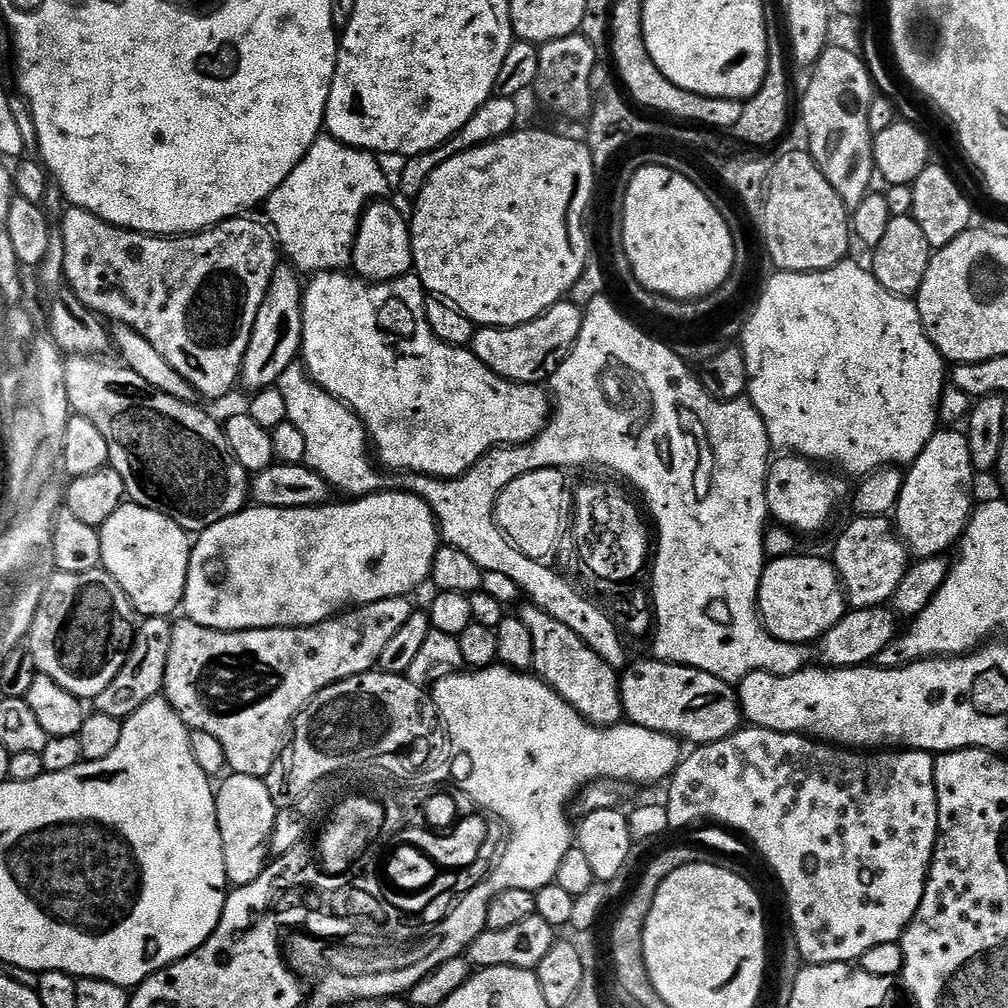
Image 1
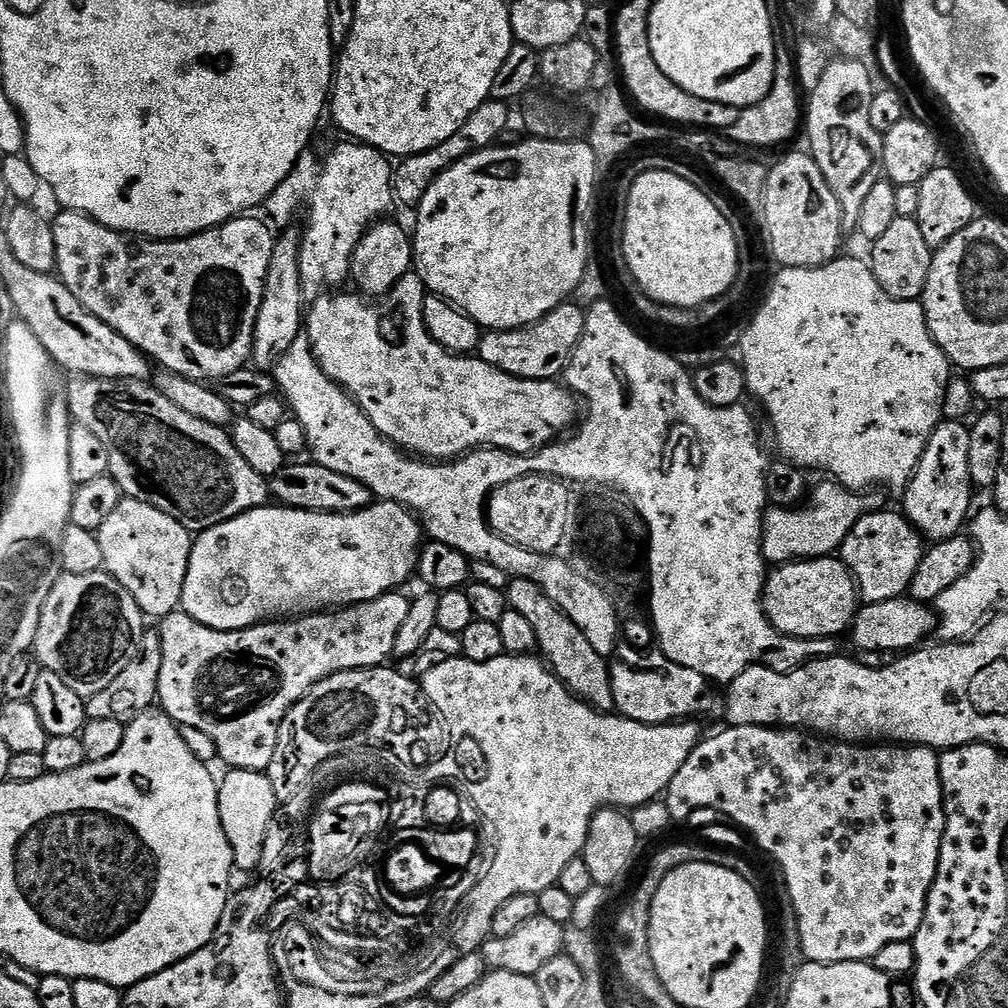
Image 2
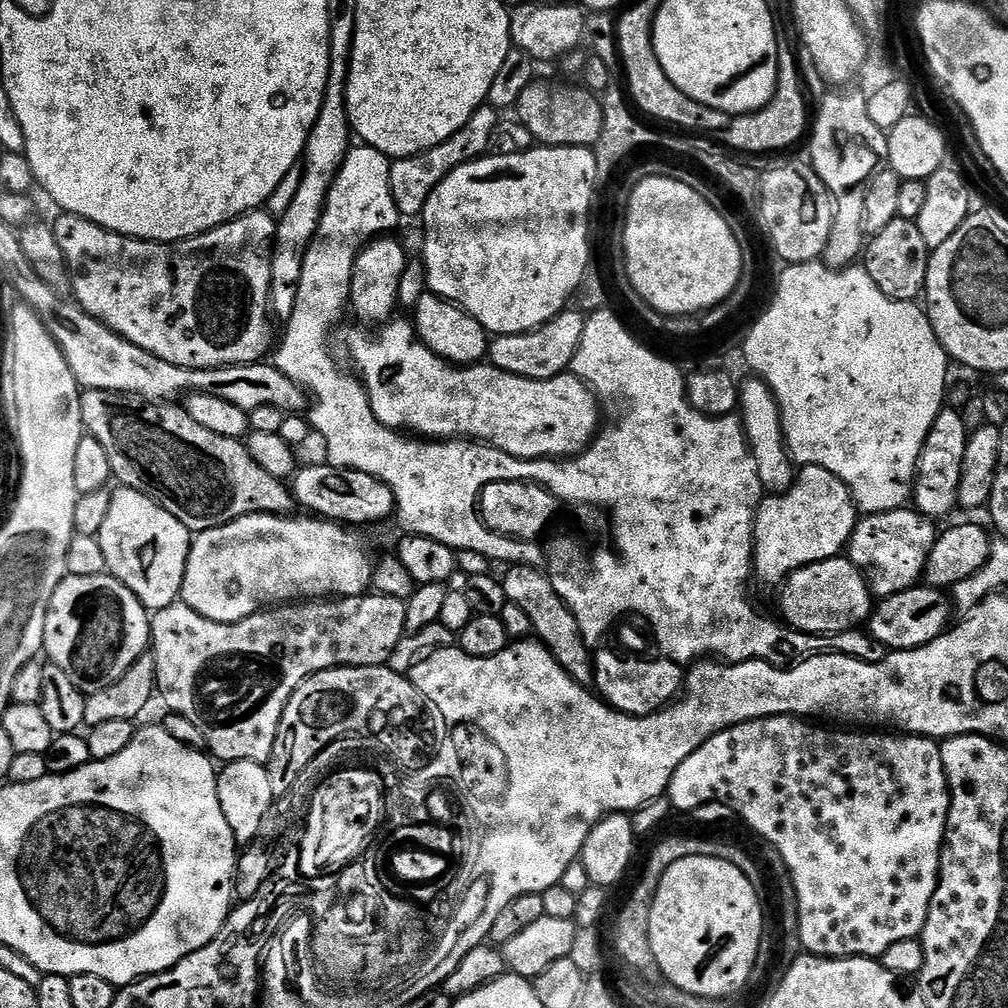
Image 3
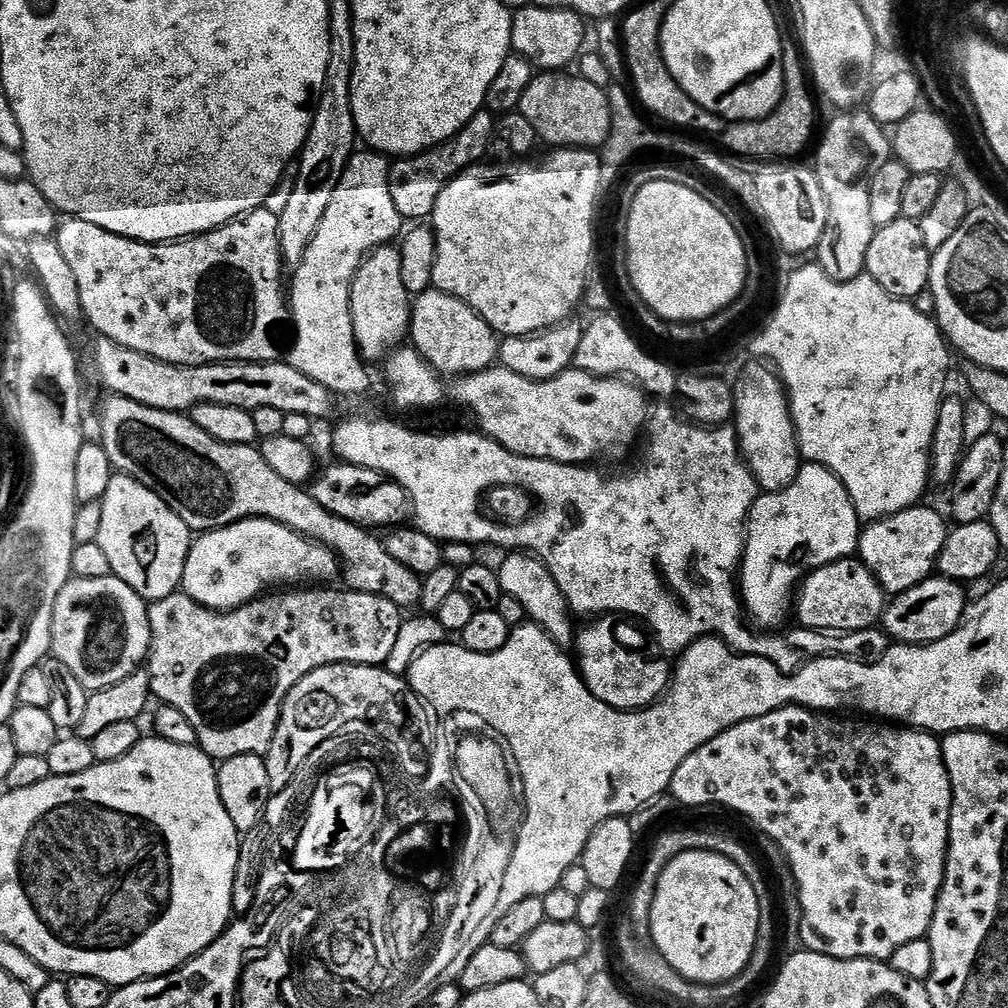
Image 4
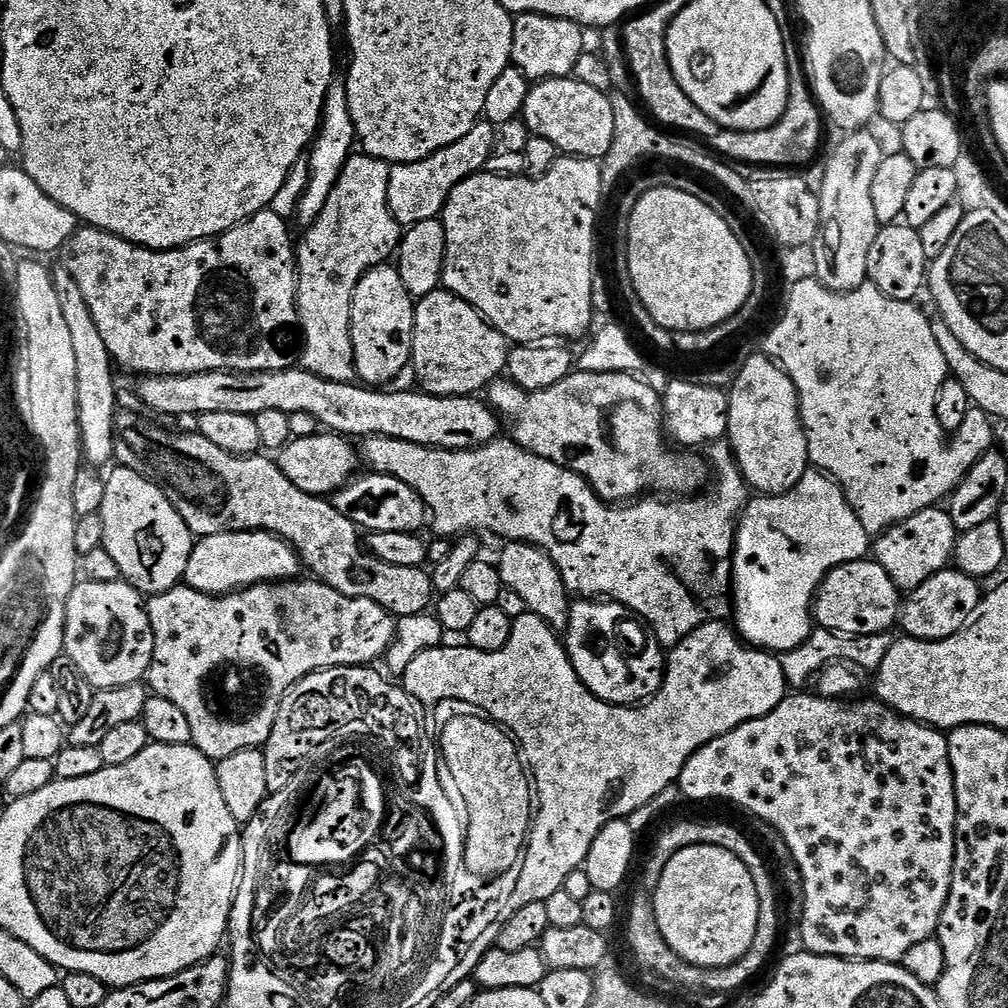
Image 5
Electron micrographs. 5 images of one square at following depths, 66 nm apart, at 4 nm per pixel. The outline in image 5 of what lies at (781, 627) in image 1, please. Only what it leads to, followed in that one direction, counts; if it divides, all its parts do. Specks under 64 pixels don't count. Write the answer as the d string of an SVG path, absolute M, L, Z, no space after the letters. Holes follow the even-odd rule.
M865 558L846 562L837 568L831 568L816 592L814 620L817 625L842 636L873 636L879 632L891 633L901 619L902 590L875 559Z

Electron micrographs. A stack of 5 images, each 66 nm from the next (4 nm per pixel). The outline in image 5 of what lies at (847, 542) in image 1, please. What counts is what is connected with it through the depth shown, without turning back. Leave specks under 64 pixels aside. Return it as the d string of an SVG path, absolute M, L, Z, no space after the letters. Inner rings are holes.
M933 506L881 532L874 540L874 559L901 590L913 590L952 564L958 533L947 510Z

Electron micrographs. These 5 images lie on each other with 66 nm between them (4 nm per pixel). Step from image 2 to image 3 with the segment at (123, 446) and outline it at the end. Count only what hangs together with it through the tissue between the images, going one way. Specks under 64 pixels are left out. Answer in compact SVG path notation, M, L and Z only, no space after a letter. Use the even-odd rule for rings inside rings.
M90 388L81 395L80 405L82 406L82 418L84 419L87 435L98 438L98 442L102 442L106 454L110 457L113 477L117 481L120 479L119 483L123 487L133 488L136 491L141 491L144 495L151 496L156 503L178 518L179 522L182 522L192 534L217 528L226 522L234 522L238 518L250 514L265 512L271 516L287 516L293 511L294 497L291 487L285 481L274 478L274 474L266 474L266 470L262 470L262 466L258 466L258 462L254 462L254 458L248 453L247 443L243 439L222 438L222 434L214 434L214 430L206 430L206 426L194 422L194 418L190 418L190 414L179 403L146 402L141 396L131 396L129 392L107 392L106 390Z

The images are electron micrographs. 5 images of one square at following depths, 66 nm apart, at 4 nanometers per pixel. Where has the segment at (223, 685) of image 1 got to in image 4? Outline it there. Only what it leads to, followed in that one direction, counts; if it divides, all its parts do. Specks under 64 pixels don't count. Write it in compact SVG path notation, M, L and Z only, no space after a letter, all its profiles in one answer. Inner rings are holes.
M336 586L280 590L230 612L216 612L202 606L182 590L148 604L152 646L148 649L146 671L152 696L160 704L174 706L190 721L196 744L213 761L238 758L242 754L267 757L284 700L306 674L331 664L387 665L390 650L398 642L398 630L404 625L402 609L385 596L351 590L339 592L332 587Z

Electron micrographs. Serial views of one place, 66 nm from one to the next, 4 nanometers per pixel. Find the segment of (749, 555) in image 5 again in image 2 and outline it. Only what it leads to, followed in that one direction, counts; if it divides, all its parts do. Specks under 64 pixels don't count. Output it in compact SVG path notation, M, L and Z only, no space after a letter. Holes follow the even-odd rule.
M824 478L816 489L807 493L799 506L772 506L764 514L764 558L773 565L833 555L862 517L881 511L876 494L857 494L831 478Z

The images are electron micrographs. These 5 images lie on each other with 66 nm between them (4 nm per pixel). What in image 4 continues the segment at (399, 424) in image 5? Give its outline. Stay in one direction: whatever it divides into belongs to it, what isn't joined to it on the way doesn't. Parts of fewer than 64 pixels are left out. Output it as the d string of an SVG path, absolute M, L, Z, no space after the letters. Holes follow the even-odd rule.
M103 338L95 341L96 349L92 356L96 359L96 372L100 380L109 389L109 393L125 396L142 406L150 406L154 410L166 410L181 414L191 413L199 404L217 404L218 406L238 406L247 412L257 412L262 406L270 406L273 410L302 414L313 422L320 422L336 412L337 397L332 395L326 386L314 382L314 378L306 378L302 370L294 370L287 362L270 364L249 364L247 362L225 362L223 364L167 364L161 360L150 358L141 352L118 346L112 340Z

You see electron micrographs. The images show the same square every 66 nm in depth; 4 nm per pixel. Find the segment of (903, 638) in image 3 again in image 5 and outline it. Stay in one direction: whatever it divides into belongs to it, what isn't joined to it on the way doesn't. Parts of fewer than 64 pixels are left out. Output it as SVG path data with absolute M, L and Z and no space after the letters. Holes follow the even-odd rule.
M955 568L940 571L922 586L913 589L901 607L900 628L909 639L938 641L952 637L975 617L984 597L981 583Z

